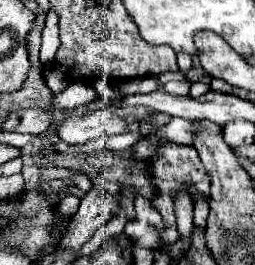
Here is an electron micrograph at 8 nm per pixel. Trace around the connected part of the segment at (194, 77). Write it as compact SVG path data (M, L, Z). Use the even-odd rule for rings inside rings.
M192 68L188 72L185 72L184 75L191 83L203 82L209 84L212 79L212 77L209 76L203 68Z

